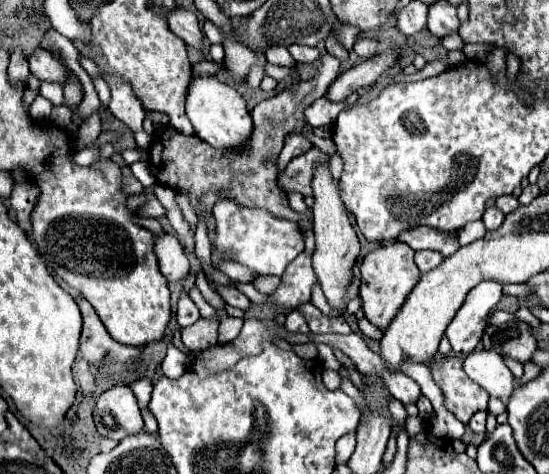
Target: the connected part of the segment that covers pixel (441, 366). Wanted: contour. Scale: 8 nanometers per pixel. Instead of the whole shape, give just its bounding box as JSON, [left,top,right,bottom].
[429,358,489,422]

